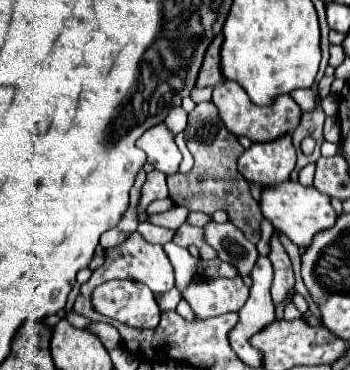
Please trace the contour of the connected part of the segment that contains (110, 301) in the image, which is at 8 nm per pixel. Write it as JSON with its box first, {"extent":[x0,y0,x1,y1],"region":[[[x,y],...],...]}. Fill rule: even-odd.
{"extent":[93,281,155,327],"region":[[[107,281],[93,291],[95,309],[129,327],[155,327],[149,323],[149,303],[155,303],[153,293],[137,281]]]}

